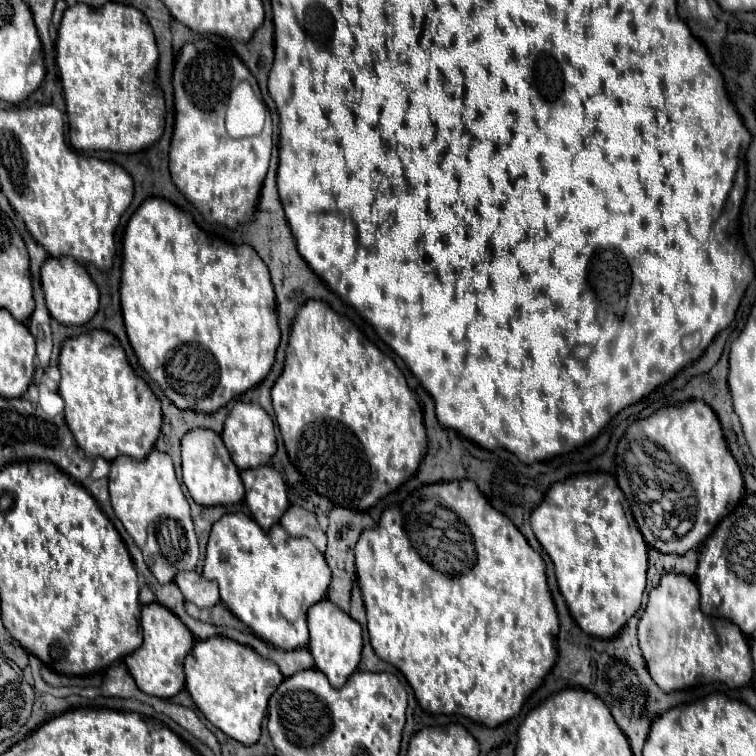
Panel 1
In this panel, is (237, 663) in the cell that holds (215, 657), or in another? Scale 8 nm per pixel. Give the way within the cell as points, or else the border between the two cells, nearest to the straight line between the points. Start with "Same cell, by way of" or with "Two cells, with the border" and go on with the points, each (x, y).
Same cell, by way of (225, 665)

